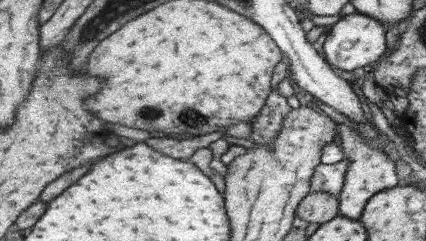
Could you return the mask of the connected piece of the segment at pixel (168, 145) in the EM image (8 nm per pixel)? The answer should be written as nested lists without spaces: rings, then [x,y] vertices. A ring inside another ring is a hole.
[[[220,129],[204,136],[187,137],[167,137],[156,138],[151,137],[146,141],[146,145],[149,145],[152,149],[168,155],[168,157],[174,157],[174,159],[182,159],[186,157],[189,159],[192,154],[201,147],[208,147],[213,141],[218,141],[224,137],[226,129]]]

